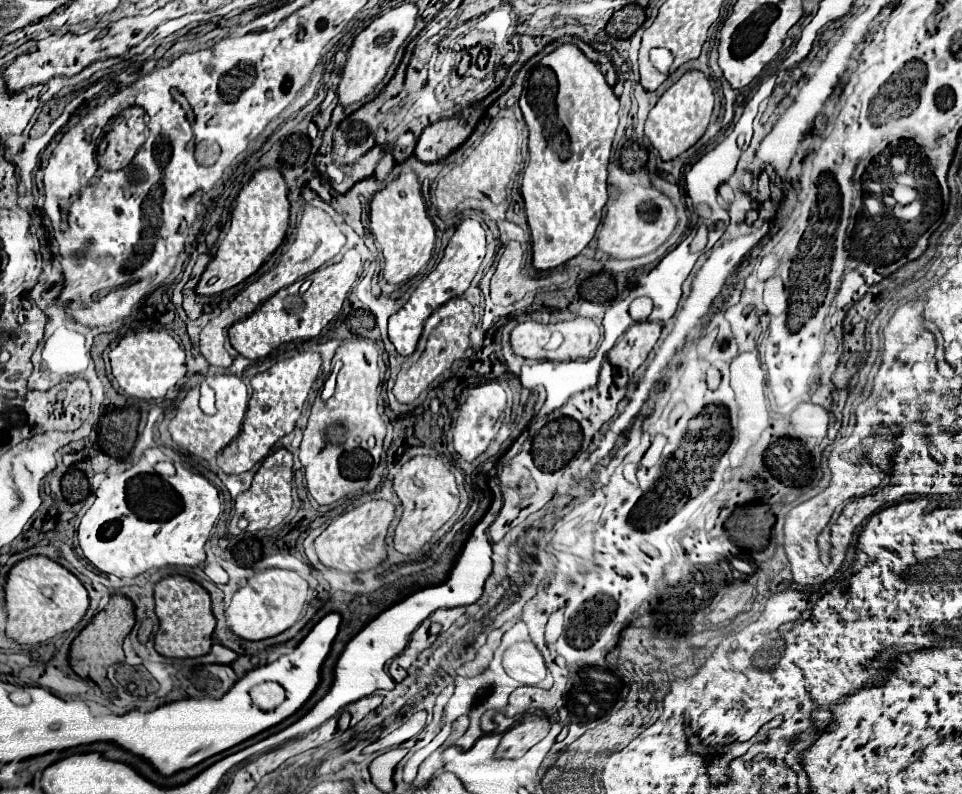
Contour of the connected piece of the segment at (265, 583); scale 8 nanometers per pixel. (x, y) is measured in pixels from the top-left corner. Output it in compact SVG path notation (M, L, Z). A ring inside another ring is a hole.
M271 568L257 572L243 588L239 588L227 610L229 628L243 640L273 638L291 628L305 612L309 604L309 584L293 570Z

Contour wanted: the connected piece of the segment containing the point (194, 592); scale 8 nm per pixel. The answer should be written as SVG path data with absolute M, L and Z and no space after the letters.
M167 576L155 586L155 612L159 618L159 632L155 636L155 650L167 658L197 658L209 654L213 646L215 616L207 590L185 578Z

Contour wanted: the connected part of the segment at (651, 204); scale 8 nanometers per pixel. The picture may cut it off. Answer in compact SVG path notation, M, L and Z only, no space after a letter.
M635 186L629 192L619 194L609 206L601 222L601 232L597 236L599 250L611 258L639 258L657 250L675 230L677 214L673 202L657 188Z

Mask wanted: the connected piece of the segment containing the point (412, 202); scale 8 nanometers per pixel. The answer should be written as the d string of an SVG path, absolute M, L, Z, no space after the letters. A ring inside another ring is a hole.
M413 172L401 174L389 182L371 200L371 232L383 254L383 278L389 284L411 280L429 260L435 246L435 226L427 216L427 206L421 196L421 184Z

